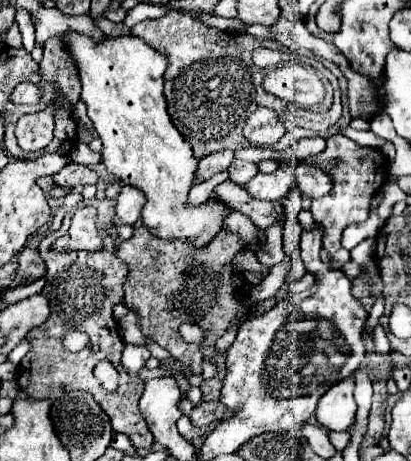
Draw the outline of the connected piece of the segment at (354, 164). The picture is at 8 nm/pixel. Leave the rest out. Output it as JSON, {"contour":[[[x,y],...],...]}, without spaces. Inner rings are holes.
{"contour":[[[335,134],[335,136],[327,138],[327,148],[321,154],[311,154],[305,160],[297,160],[295,164],[313,166],[317,170],[323,170],[329,178],[333,178],[331,192],[319,200],[313,200],[311,214],[313,214],[313,220],[321,222],[321,226],[325,230],[323,248],[327,252],[335,252],[341,248],[341,232],[345,230],[345,226],[355,224],[355,222],[359,224],[369,218],[371,198],[379,192],[381,184],[387,178],[385,158],[375,148],[359,146],[357,142],[349,140],[347,136]]]}

